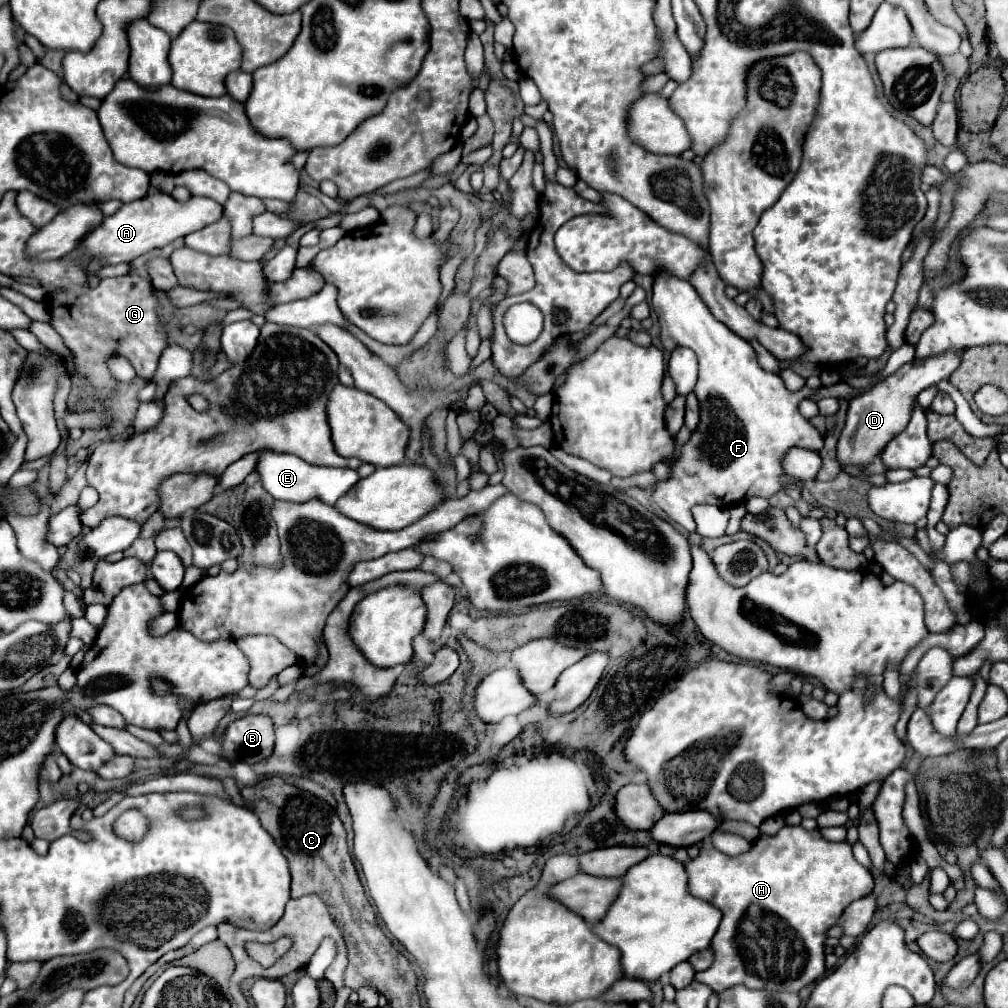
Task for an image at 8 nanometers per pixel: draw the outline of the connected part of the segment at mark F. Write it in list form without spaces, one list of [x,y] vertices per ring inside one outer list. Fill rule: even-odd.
[[[664,269],[654,273],[652,285],[652,305],[658,315],[662,327],[662,343],[668,351],[674,347],[690,347],[698,355],[700,373],[694,393],[700,401],[700,425],[692,433],[690,441],[680,449],[680,455],[672,467],[672,477],[664,483],[658,483],[652,497],[656,505],[680,527],[686,531],[694,531],[696,523],[692,519],[692,507],[696,503],[708,503],[718,507],[732,507],[738,503],[746,503],[750,497],[772,497],[784,485],[780,481],[782,471],[782,457],[790,447],[806,447],[810,451],[820,451],[824,445],[822,435],[798,413],[800,399],[814,393],[814,389],[804,386],[798,393],[792,393],[784,387],[780,375],[764,371],[758,361],[752,345],[746,339],[740,339],[734,331],[724,327],[724,323],[716,321],[714,315],[708,311],[706,303],[700,299],[698,291],[690,285],[690,281],[680,279]]]

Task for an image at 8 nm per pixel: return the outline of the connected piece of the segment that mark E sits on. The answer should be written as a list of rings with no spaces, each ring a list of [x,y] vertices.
[[[260,451],[260,459],[258,459],[258,469],[256,469],[262,477],[264,489],[274,495],[274,499],[282,499],[282,501],[296,501],[296,503],[304,503],[308,499],[320,499],[322,503],[334,505],[344,493],[348,493],[348,489],[360,479],[358,473],[354,469],[340,469],[340,467],[316,467],[316,465],[308,465],[306,461],[302,461],[296,455],[282,455],[282,453],[274,453],[274,451]]]

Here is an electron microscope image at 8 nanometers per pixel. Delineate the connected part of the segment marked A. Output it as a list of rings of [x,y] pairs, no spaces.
[[[154,193],[146,195],[144,199],[136,199],[132,203],[122,205],[118,213],[112,217],[104,217],[104,223],[96,227],[80,245],[80,251],[84,253],[84,259],[104,259],[108,265],[118,263],[130,263],[136,257],[164,247],[176,239],[184,239],[186,235],[200,231],[212,223],[216,223],[222,217],[222,205],[214,199],[192,195],[188,201],[176,201],[170,193]]]

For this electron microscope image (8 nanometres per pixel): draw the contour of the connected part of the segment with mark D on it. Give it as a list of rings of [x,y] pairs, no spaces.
[[[950,351],[948,355],[944,353],[940,357],[906,363],[902,369],[898,369],[894,375],[872,387],[868,393],[852,399],[846,415],[846,425],[838,439],[838,461],[842,465],[868,467],[868,463],[872,463],[872,459],[886,447],[886,443],[896,433],[904,431],[904,427],[912,417],[918,393],[930,385],[936,385],[942,379],[948,379],[950,371],[954,371],[960,365],[960,359],[962,351],[960,353]]]

